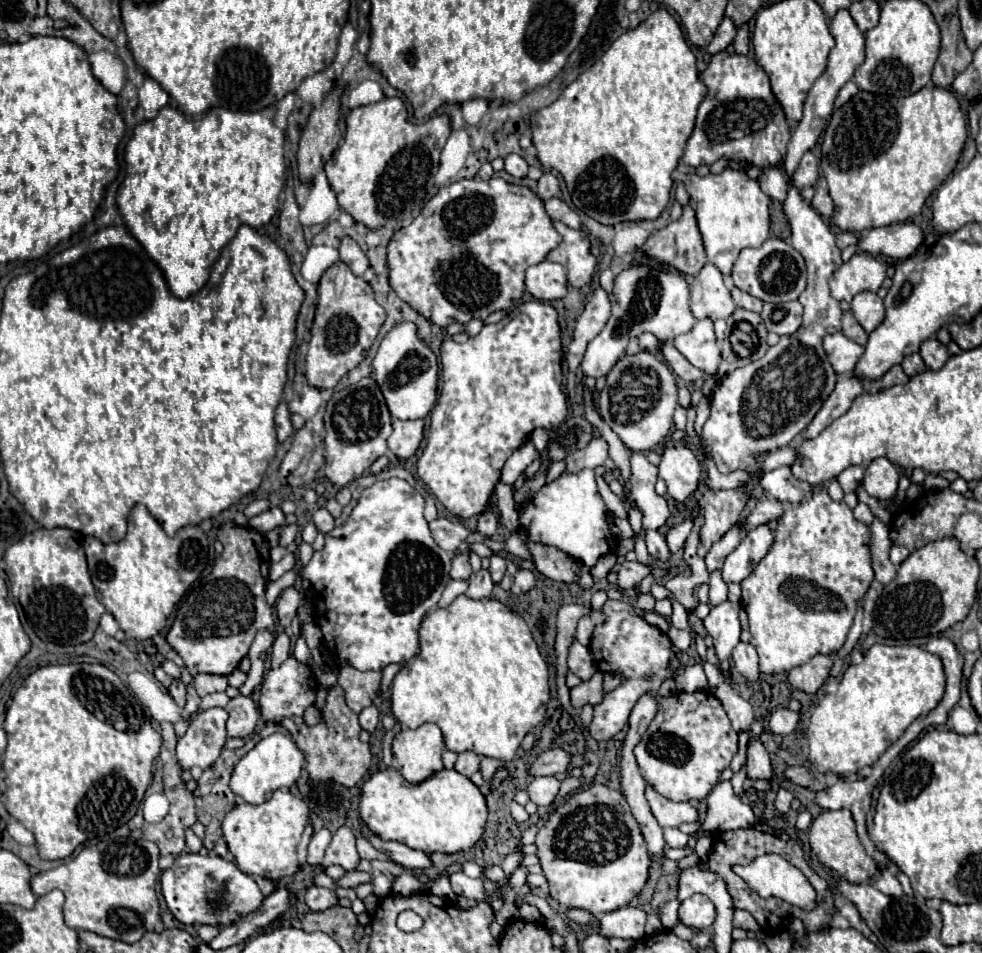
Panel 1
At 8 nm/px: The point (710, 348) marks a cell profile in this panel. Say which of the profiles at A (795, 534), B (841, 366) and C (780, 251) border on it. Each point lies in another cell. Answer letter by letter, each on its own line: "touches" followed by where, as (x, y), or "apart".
A: apart
B: apart
C: apart

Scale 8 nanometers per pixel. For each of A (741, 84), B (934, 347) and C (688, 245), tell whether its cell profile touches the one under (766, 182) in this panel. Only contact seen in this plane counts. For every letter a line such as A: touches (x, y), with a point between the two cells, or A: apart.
A: touches (771, 165)
B: apart
C: apart

